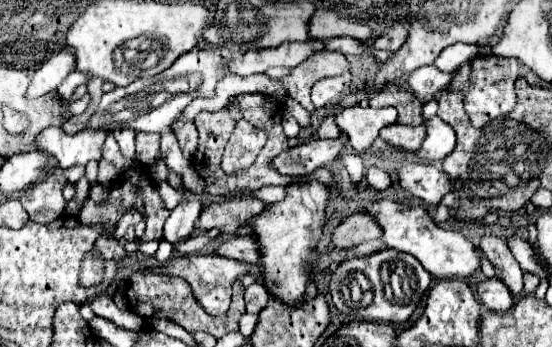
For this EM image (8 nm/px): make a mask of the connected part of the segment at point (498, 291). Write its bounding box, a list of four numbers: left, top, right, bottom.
[478,278,514,312]

